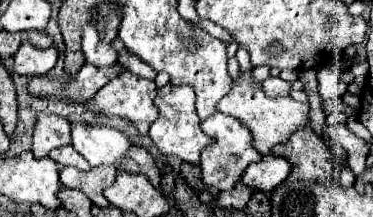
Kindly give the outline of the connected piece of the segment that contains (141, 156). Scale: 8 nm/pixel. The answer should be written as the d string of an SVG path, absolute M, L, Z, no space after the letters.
M132 146L120 166L122 166L122 170L132 172L132 174L144 174L152 182L152 186L158 186L160 188L162 172L160 172L160 168L156 166L154 158L148 154L146 148Z

